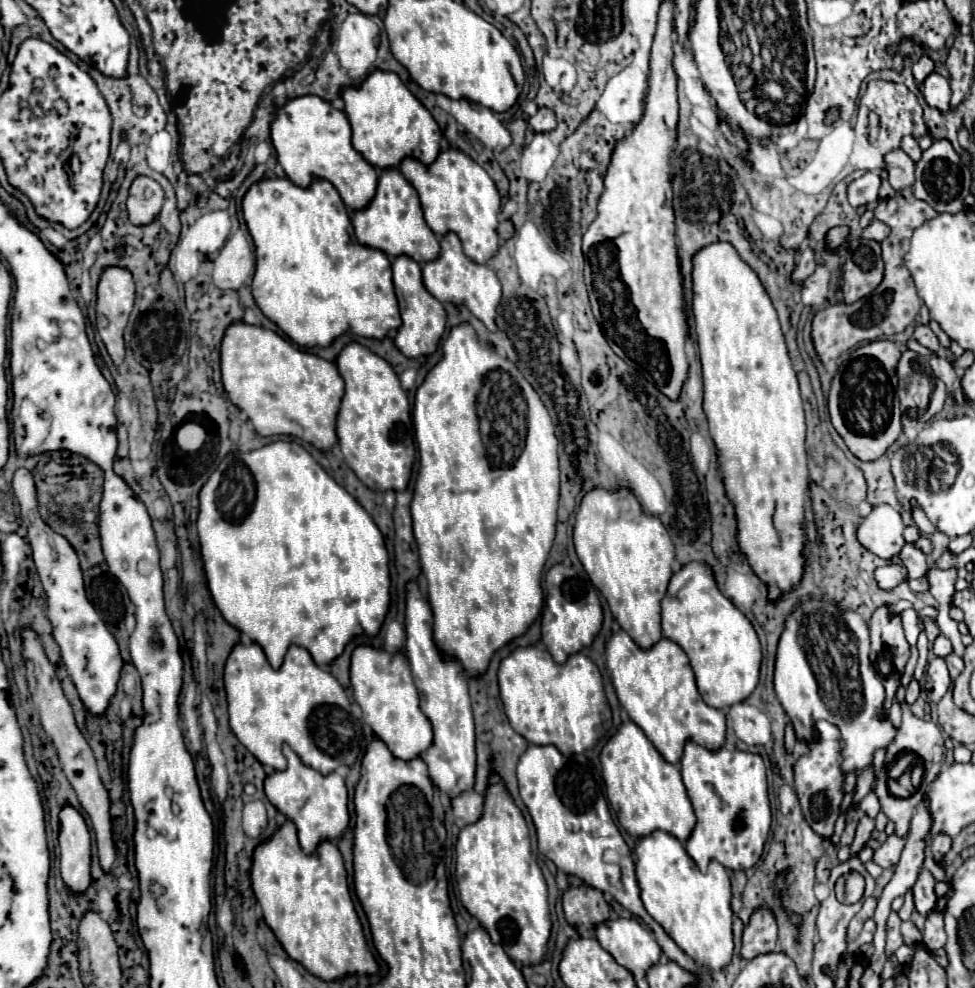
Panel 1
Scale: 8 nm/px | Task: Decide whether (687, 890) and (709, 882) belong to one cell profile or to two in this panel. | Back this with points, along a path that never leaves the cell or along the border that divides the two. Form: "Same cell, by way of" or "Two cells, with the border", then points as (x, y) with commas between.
Same cell, by way of (698, 888)

